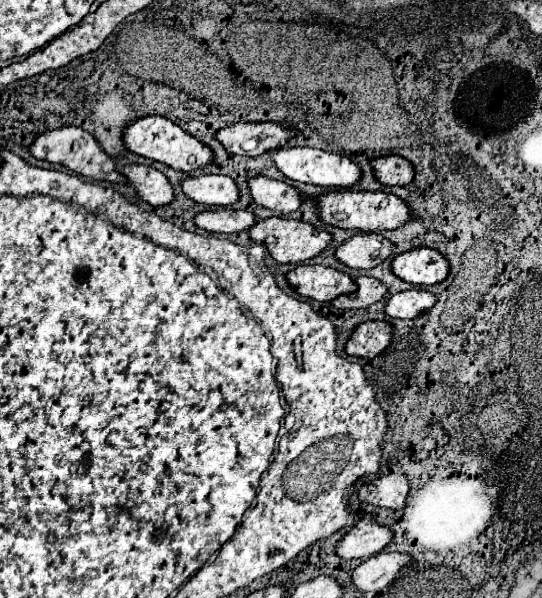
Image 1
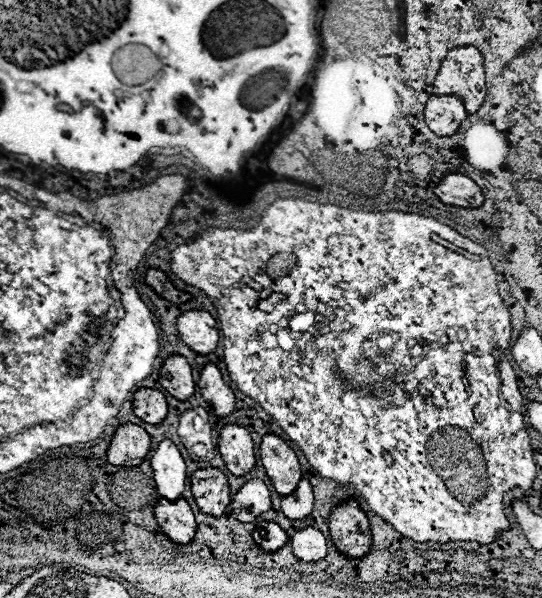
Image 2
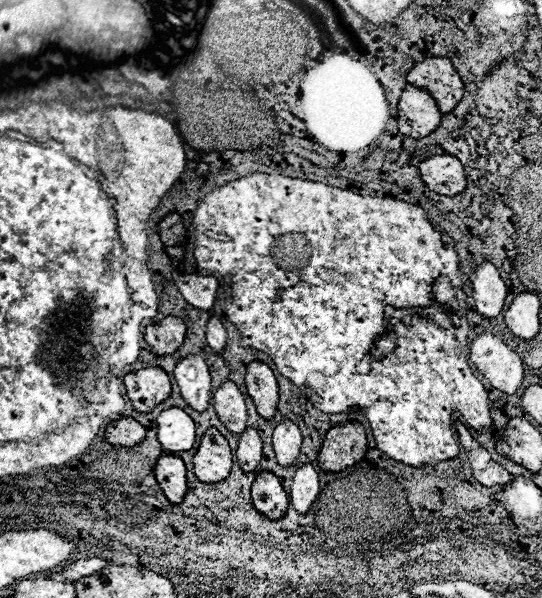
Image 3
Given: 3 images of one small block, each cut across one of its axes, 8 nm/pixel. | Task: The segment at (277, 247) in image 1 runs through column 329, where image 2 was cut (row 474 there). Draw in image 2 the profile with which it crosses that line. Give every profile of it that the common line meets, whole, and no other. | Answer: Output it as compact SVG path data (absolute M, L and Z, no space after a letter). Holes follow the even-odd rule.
M226 424L220 430L218 438L218 452L226 464L226 468L234 476L244 476L256 466L254 456L254 444L250 438L250 432L236 424Z

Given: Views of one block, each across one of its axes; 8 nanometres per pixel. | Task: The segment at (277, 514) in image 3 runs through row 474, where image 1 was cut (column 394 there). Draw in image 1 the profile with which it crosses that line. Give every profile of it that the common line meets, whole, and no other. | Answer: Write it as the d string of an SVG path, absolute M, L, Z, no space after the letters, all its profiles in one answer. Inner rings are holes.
M414 248L392 258L392 274L414 286L438 284L448 276L448 262L432 248Z

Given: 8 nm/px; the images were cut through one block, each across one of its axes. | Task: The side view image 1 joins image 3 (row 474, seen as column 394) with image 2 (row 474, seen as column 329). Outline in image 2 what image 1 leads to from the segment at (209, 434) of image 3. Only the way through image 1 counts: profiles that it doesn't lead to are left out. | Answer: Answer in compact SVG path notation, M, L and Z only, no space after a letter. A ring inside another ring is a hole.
M218 468L196 470L190 478L190 484L192 484L194 500L198 508L204 510L204 514L212 514L212 516L224 514L232 498L230 498L228 480Z

